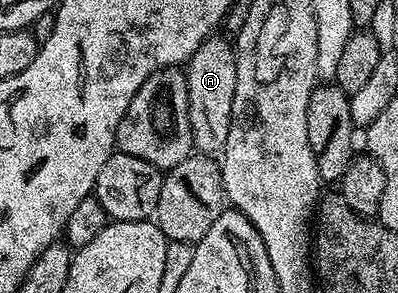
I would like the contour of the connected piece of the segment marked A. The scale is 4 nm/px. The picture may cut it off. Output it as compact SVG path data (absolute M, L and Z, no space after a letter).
M217 38L205 39L184 67L188 81L188 121L192 125L192 141L202 153L218 153L226 146L228 129L232 125L232 97L236 97L236 51L231 40L229 43L226 39Z

